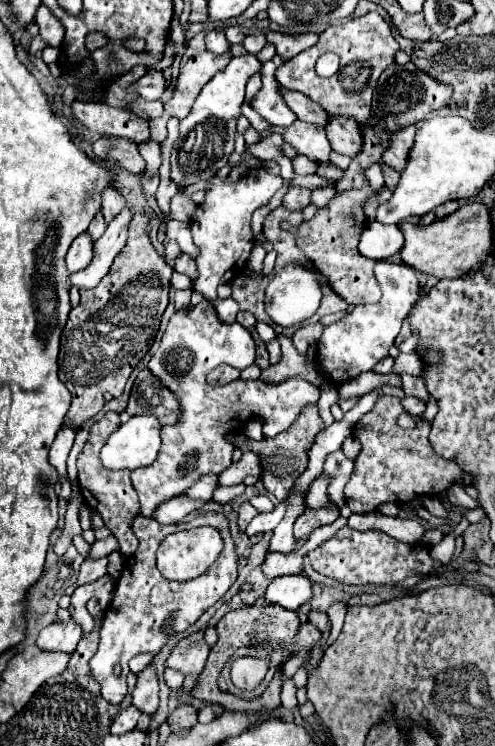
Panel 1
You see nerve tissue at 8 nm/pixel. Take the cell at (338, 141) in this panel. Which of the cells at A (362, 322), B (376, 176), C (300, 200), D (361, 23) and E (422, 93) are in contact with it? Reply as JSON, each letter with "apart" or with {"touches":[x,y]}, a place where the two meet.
{"A":"apart","B":"apart","C":"apart","D":{"touches":[346,116]},"E":{"touches":[363,140]}}

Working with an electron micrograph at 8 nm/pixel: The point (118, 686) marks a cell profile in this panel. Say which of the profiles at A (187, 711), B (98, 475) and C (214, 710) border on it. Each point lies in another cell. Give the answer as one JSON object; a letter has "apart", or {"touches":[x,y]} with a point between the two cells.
{"A":"apart","B":{"touches":[136,537]},"C":"apart"}

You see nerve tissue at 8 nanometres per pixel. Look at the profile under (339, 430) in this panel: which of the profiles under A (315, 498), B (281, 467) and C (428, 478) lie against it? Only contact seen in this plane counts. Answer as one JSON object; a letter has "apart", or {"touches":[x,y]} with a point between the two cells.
{"A":{"touches":[312,484]},"B":{"touches":[307,461]},"C":{"touches":[364,414]}}

